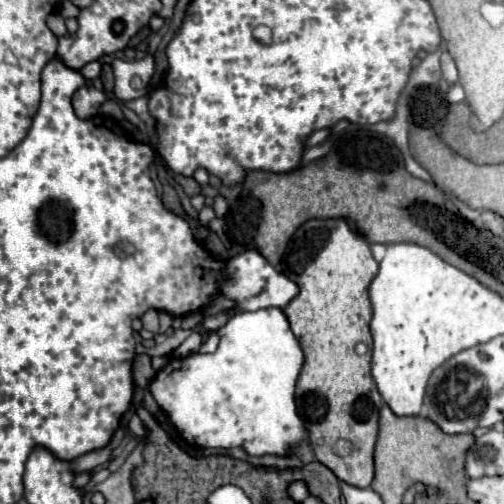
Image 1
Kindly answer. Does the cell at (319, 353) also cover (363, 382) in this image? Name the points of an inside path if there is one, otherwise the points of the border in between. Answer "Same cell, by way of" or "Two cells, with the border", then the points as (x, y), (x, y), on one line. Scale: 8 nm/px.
Same cell, by way of (347, 363)

